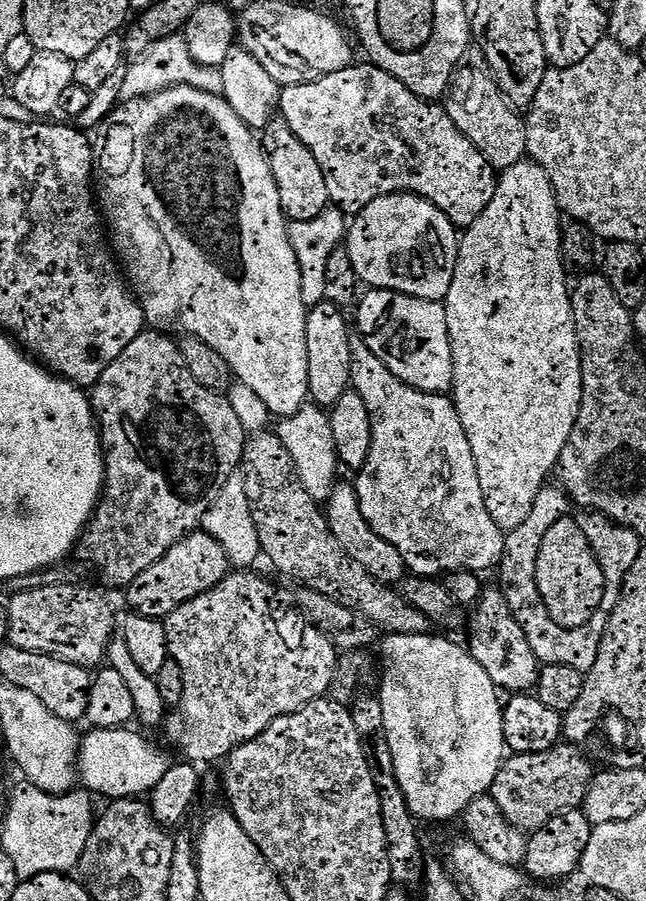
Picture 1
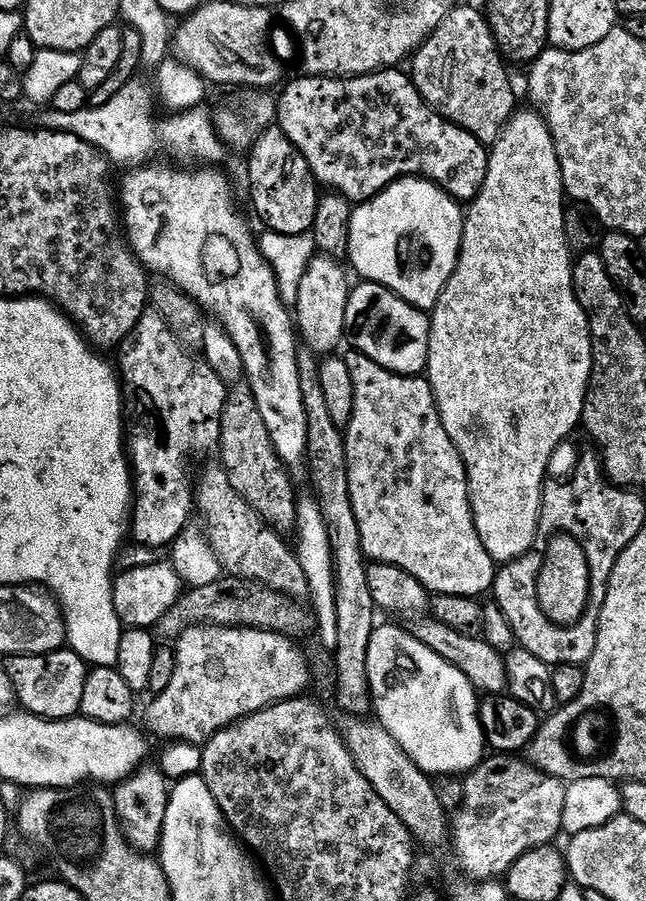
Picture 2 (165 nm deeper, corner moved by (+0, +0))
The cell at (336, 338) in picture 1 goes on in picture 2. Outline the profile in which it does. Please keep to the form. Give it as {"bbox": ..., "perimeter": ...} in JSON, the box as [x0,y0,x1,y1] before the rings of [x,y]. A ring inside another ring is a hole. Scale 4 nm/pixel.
{"bbox":[294,254,350,354],"perimeter":[[[320,254],[320,264],[316,264],[316,272],[308,276],[308,280],[301,280],[297,292],[297,302],[294,307],[294,320],[298,325],[298,336],[303,347],[313,354],[332,354],[345,339],[344,323],[346,322],[346,302],[350,291],[350,276],[345,273],[340,276],[340,271],[345,268],[343,263],[332,268],[328,264],[330,256]]]}

